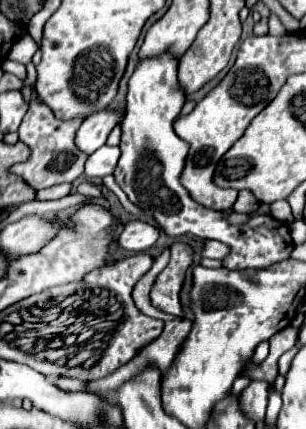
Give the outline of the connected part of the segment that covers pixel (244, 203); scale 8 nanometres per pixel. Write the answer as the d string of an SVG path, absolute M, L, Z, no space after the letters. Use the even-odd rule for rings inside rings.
M241 190L237 196L237 202L233 204L233 212L243 212L243 214L253 214L259 210L257 198L249 190Z

